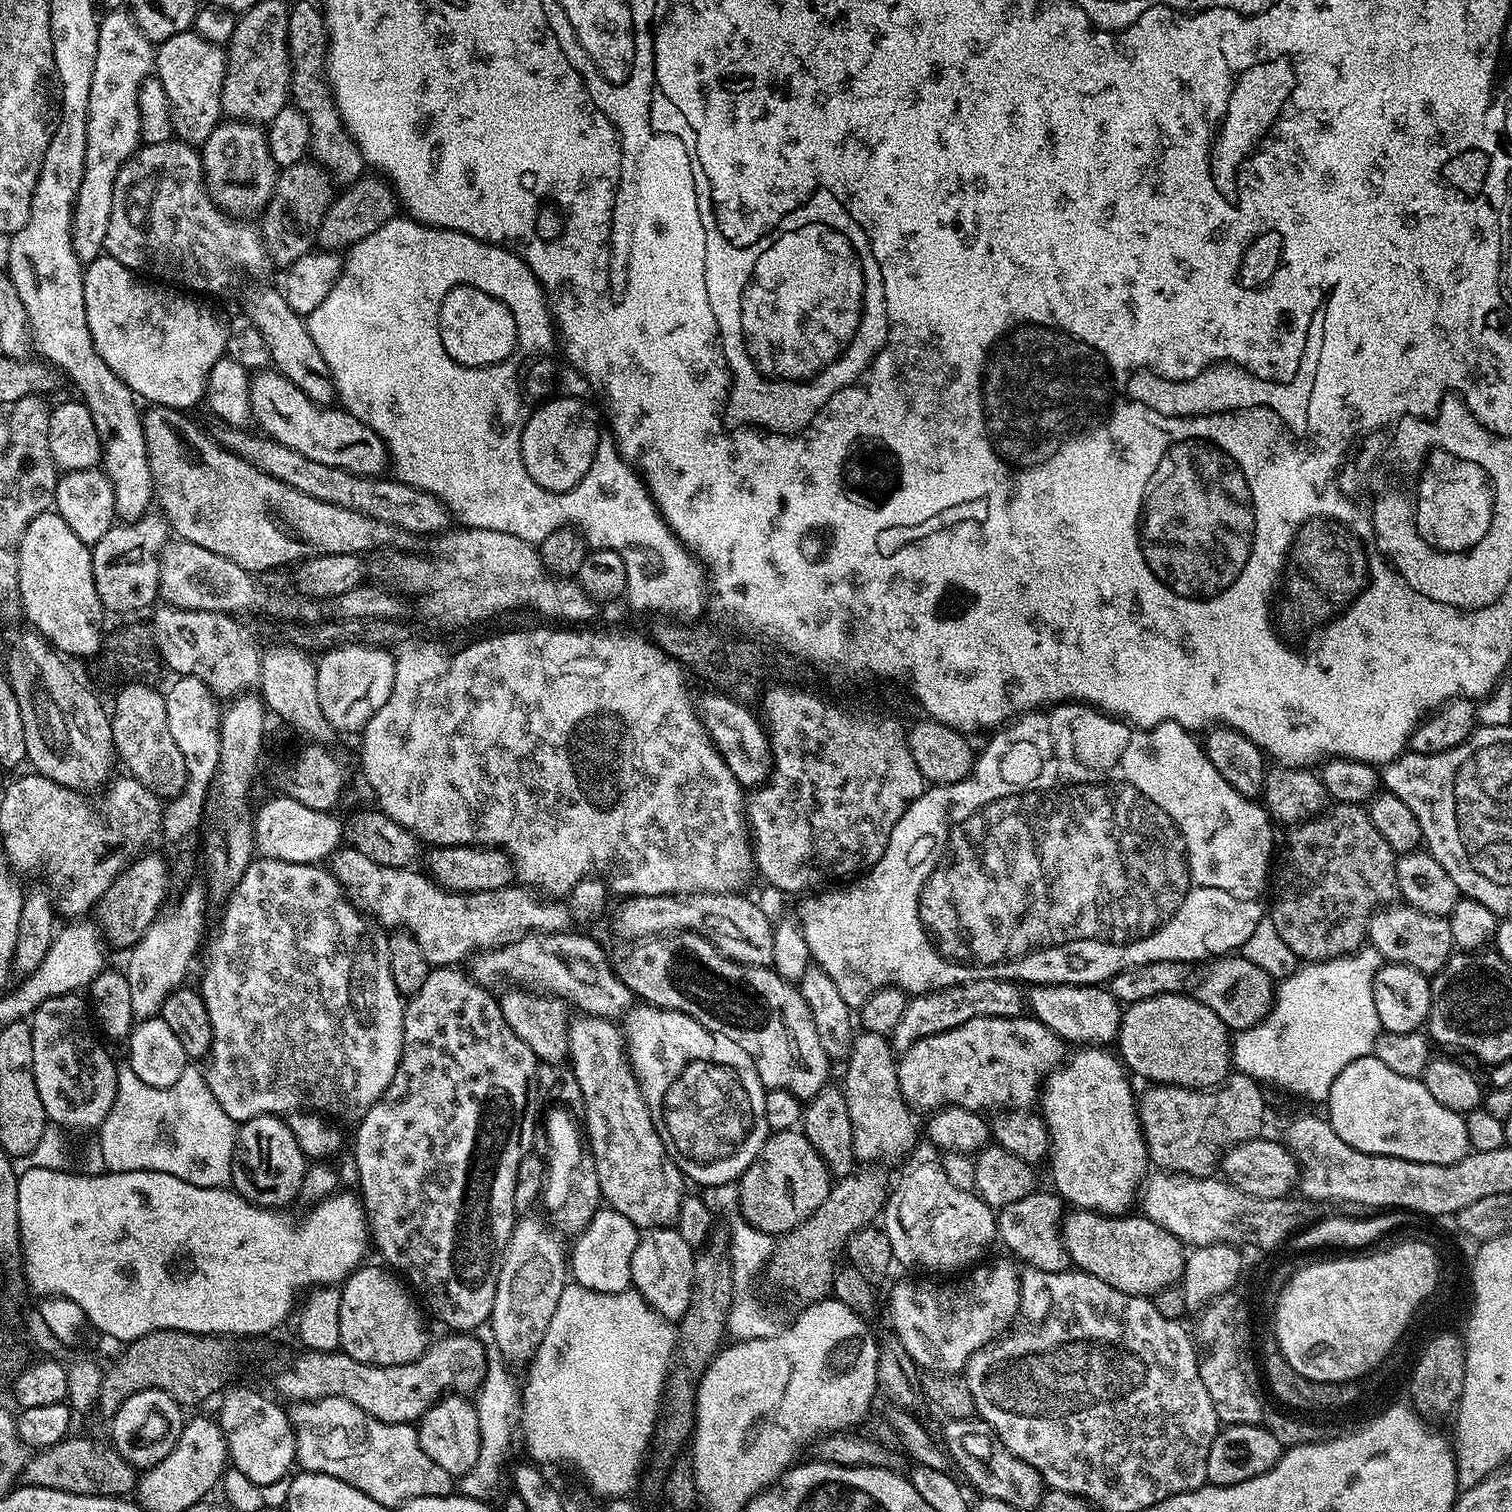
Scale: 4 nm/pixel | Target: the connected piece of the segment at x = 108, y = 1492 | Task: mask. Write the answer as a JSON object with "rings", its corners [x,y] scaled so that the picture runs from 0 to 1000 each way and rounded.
{"rings":[[[46,949],[45,952],[39,952],[38,955],[34,955],[32,958],[27,958],[19,962],[13,981],[58,989],[82,991],[89,987],[91,972],[78,960],[76,955],[71,952],[60,952],[58,950],[50,949]]]}

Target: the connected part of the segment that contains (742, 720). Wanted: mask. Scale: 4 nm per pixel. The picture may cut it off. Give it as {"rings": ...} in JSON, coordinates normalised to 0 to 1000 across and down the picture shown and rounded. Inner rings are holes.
{"rings":[[[468,455],[460,463],[461,471],[465,478],[471,492],[483,508],[483,511],[488,515],[490,521],[500,521],[506,518],[511,511],[511,495],[507,488],[507,483],[503,477],[499,475],[497,470],[488,465],[481,458]]]}

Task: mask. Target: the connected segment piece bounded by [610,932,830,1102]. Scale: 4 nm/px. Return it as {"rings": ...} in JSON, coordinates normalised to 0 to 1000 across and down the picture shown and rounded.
{"rings":[[[445,616],[413,624],[415,624],[407,624],[403,627],[403,634],[406,644],[418,655],[419,659],[433,667],[453,669],[470,682],[477,683],[480,684],[480,687],[488,689],[488,692],[496,697],[506,720],[522,721],[530,729],[535,729],[548,716],[549,702],[541,687],[536,665],[530,660],[528,653],[524,649],[517,647],[513,640],[489,638],[482,632],[478,632],[466,619],[462,619],[461,616]]]}

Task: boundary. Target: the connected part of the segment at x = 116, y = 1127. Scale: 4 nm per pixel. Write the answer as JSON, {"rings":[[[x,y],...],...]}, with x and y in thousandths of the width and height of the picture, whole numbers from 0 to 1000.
{"rings":[[[79,705],[77,707],[77,712],[78,713],[78,721],[75,726],[75,731],[73,733],[73,737],[70,737],[68,743],[66,743],[65,751],[65,759],[67,766],[69,767],[69,772],[73,775],[91,775],[91,774],[97,774],[97,775],[106,775],[107,776],[115,776],[115,779],[120,779],[120,782],[126,782],[128,784],[134,784],[134,786],[147,786],[153,782],[153,764],[156,760],[156,750],[157,748],[157,741],[152,739],[152,737],[149,737],[149,734],[147,734],[147,731],[144,731],[144,726],[142,726],[142,724],[139,721],[136,710],[132,709],[130,705],[122,706],[120,713],[118,713],[118,716],[115,716],[115,718],[110,718],[109,720],[103,720],[102,718],[97,718],[97,716],[94,716],[94,713],[91,713],[91,710],[89,710],[89,708],[84,705]]]}

